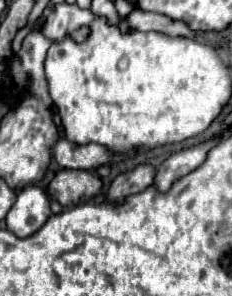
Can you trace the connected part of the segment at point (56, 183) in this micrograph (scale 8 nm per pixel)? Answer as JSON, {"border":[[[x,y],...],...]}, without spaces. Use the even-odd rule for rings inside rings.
{"border":[[[61,169],[49,183],[49,195],[63,207],[73,207],[89,201],[101,189],[101,179],[91,171]]]}

